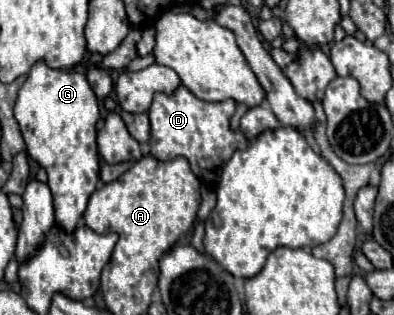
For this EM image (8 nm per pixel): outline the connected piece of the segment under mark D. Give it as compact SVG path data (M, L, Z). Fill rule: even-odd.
M180 85L172 93L156 93L154 101L148 109L150 115L150 155L160 161L168 161L174 157L186 157L190 161L192 171L204 183L214 187L220 179L222 167L228 163L236 149L246 149L248 141L242 133L230 129L230 117L234 115L236 101L226 99L218 103L208 103L194 97L184 85Z

